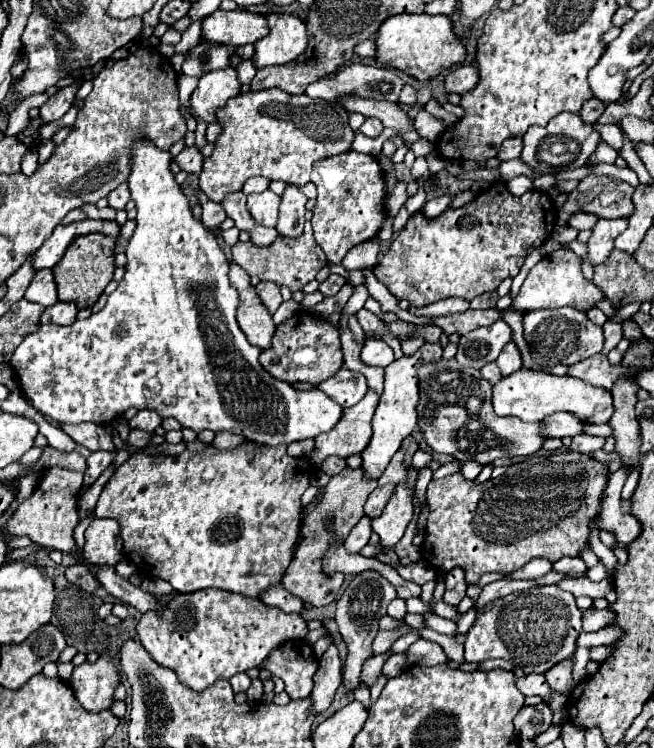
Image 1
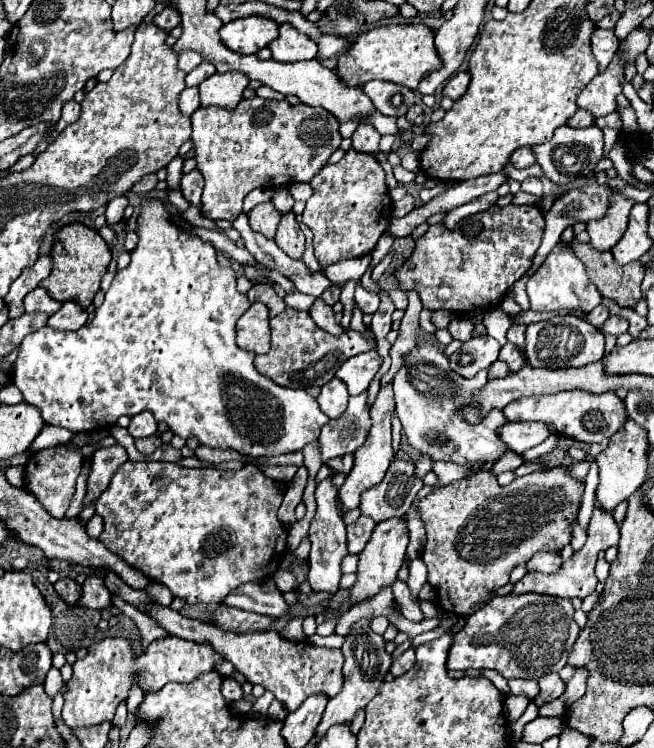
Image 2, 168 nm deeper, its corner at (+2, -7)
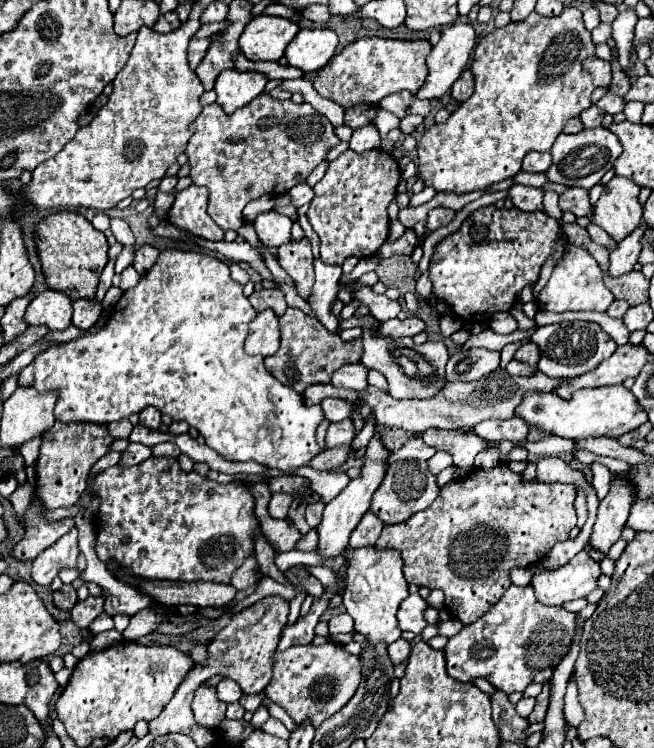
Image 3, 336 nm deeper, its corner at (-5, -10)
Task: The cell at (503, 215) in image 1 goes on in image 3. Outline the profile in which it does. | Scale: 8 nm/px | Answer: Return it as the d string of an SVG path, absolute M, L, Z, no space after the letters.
M484 206L472 212L462 228L434 246L430 258L430 280L434 296L448 304L460 318L488 322L496 312L508 312L520 290L538 280L544 260L552 254L554 262L564 252L566 238L558 230L558 220L546 212L522 212L518 208Z

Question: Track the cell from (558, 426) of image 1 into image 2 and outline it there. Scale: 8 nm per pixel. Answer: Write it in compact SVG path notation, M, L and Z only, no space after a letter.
M505 423L497 433L515 453L525 453L549 437L549 429L543 423Z

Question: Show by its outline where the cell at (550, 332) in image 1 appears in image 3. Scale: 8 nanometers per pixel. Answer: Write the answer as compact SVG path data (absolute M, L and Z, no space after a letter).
M560 322L552 326L540 326L530 336L530 342L534 342L540 348L540 372L552 376L552 378L576 378L590 370L594 370L602 360L610 358L616 350L616 342L596 324L596 322Z

